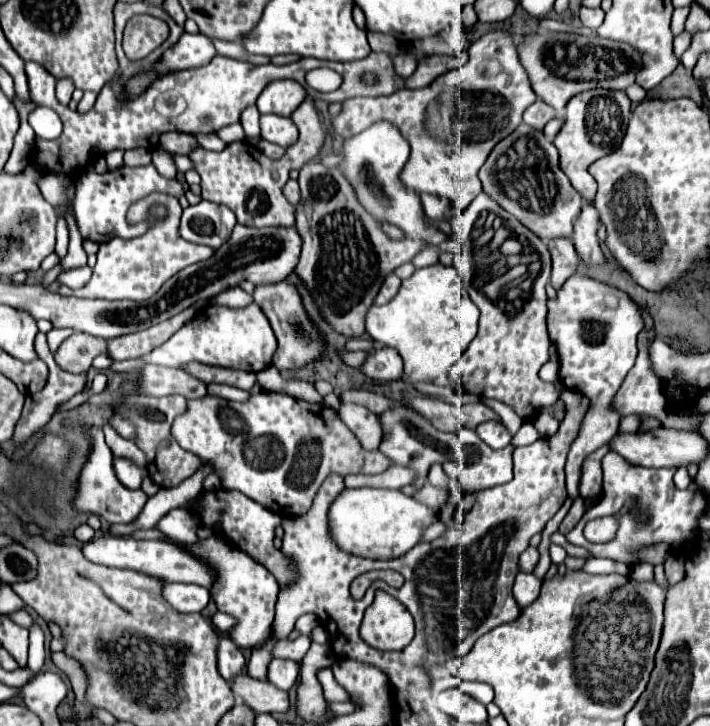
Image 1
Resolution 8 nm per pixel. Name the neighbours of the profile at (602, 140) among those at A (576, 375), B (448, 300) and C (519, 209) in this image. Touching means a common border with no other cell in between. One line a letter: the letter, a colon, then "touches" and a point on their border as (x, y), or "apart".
A: apart
B: apart
C: touches (565, 173)

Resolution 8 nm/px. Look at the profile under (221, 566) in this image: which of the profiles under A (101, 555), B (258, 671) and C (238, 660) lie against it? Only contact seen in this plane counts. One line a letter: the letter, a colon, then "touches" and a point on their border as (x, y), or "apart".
A: touches (199, 561)
B: touches (263, 642)
C: touches (234, 643)

